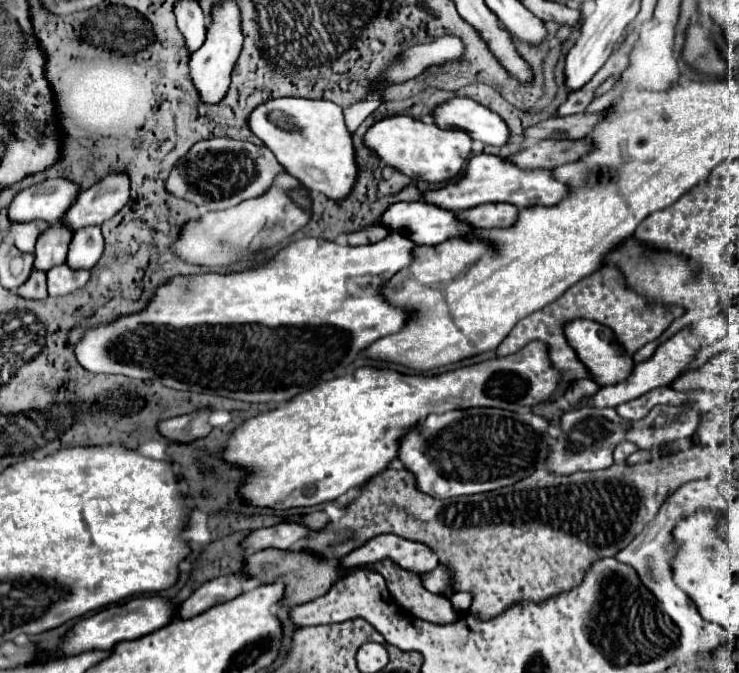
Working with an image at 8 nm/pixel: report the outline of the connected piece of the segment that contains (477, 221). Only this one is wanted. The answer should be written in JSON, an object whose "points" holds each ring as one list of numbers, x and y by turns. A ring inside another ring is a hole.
{"points":[[491,202,491,204,479,204,475,208,463,210,459,212,459,218,463,222,473,224,475,228,509,228,517,222,519,216,519,208,513,204,499,204,499,202]]}

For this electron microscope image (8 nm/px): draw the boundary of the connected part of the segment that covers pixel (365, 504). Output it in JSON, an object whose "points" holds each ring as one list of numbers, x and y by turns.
{"points":[[695,444,689,450,657,460,631,466,613,464,603,470,575,472,569,476,559,476,541,468,529,478,523,478,503,490,449,500,423,494,409,470,387,468,367,482,363,494,349,504,347,514,339,522,329,522,325,530,313,534,307,548,335,562,377,534,391,532,407,540,423,542,437,552,441,564,449,564,453,568,455,590,471,590,471,594,475,594,475,606,471,612,479,614,479,618,493,618,519,600,541,602,543,598,555,596,559,590,571,590,571,586,583,578,587,562,595,562,595,558,603,556,615,556,623,546,627,546,627,542,631,542,631,538,635,538,635,534,639,534,639,530,643,530,671,490,679,488,683,482,709,476,711,468,723,468,721,454,717,448]]}

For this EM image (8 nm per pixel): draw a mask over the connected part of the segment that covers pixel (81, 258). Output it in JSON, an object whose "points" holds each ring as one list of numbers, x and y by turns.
{"points":[[89,226,73,234,67,266,71,270,91,270,103,254,103,236,99,226]]}

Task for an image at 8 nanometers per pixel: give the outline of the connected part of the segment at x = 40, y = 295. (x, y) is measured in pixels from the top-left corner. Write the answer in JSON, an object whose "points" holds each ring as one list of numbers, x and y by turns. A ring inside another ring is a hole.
{"points":[[33,270,31,278,27,280,27,284,23,284,17,294,21,298,31,298,31,300,43,300,47,298,47,280,45,280,45,272]]}

